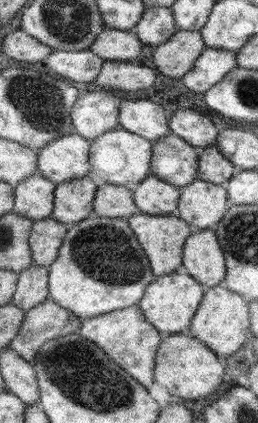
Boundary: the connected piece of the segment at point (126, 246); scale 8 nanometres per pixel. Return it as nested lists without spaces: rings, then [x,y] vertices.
[[[94,214],[70,224],[58,258],[50,267],[49,298],[79,316],[93,318],[138,305],[156,277],[129,222]]]

